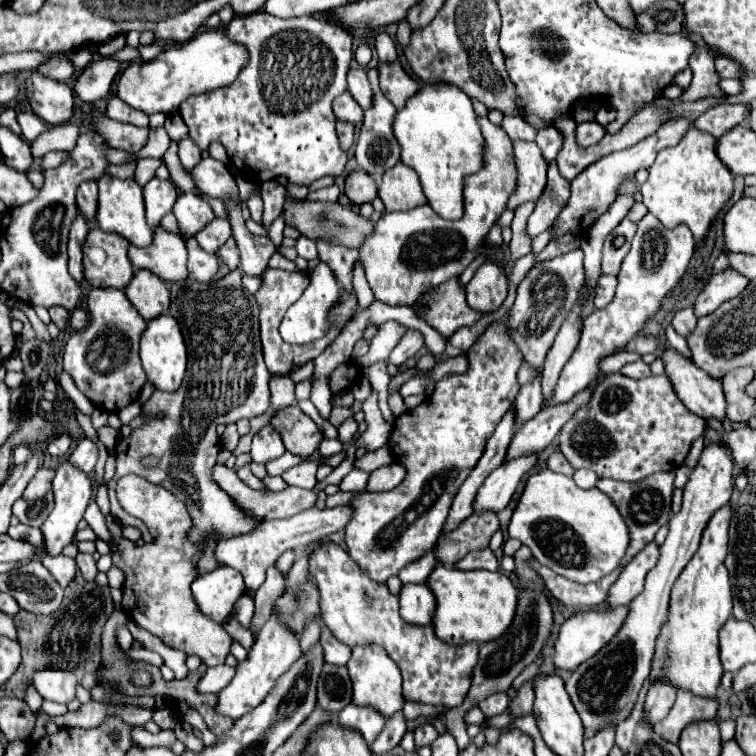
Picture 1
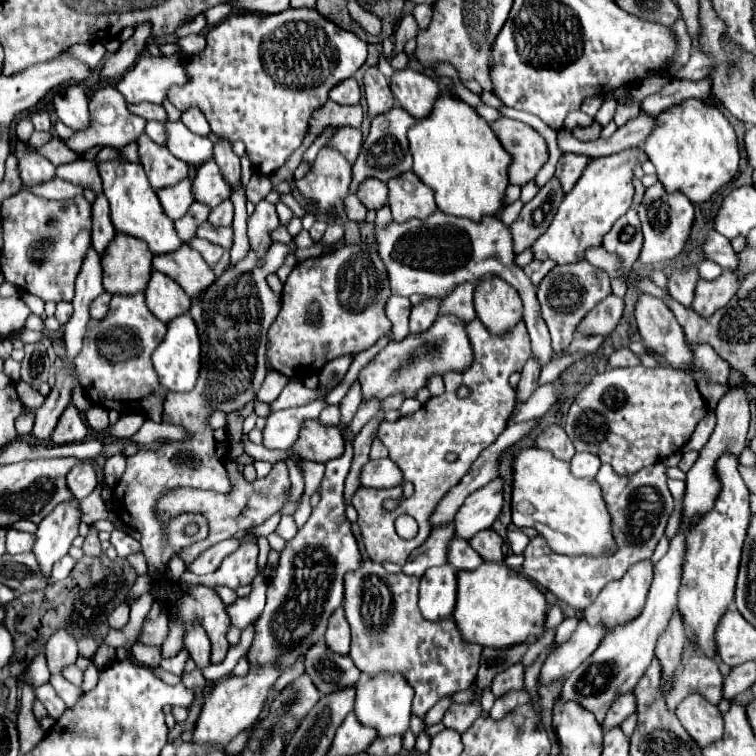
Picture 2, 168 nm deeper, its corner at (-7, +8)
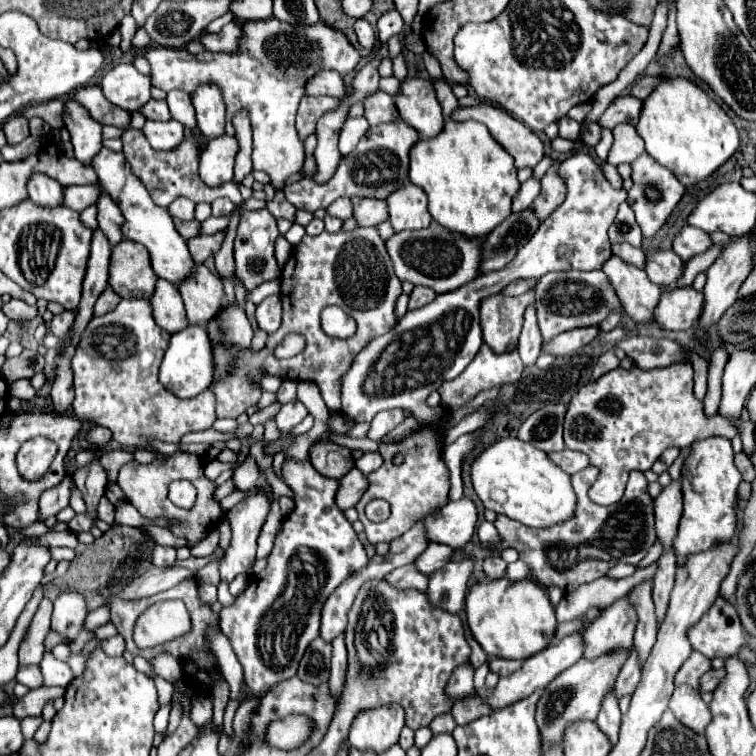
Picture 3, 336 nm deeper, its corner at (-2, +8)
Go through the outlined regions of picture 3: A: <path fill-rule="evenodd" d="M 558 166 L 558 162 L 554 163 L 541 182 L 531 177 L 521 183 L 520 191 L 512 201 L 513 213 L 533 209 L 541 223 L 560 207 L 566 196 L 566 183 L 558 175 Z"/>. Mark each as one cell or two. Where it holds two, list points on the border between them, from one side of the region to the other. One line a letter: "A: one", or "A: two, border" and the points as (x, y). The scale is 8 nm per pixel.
A: two, border (541, 182), (539, 193), (530, 204), (531, 208)

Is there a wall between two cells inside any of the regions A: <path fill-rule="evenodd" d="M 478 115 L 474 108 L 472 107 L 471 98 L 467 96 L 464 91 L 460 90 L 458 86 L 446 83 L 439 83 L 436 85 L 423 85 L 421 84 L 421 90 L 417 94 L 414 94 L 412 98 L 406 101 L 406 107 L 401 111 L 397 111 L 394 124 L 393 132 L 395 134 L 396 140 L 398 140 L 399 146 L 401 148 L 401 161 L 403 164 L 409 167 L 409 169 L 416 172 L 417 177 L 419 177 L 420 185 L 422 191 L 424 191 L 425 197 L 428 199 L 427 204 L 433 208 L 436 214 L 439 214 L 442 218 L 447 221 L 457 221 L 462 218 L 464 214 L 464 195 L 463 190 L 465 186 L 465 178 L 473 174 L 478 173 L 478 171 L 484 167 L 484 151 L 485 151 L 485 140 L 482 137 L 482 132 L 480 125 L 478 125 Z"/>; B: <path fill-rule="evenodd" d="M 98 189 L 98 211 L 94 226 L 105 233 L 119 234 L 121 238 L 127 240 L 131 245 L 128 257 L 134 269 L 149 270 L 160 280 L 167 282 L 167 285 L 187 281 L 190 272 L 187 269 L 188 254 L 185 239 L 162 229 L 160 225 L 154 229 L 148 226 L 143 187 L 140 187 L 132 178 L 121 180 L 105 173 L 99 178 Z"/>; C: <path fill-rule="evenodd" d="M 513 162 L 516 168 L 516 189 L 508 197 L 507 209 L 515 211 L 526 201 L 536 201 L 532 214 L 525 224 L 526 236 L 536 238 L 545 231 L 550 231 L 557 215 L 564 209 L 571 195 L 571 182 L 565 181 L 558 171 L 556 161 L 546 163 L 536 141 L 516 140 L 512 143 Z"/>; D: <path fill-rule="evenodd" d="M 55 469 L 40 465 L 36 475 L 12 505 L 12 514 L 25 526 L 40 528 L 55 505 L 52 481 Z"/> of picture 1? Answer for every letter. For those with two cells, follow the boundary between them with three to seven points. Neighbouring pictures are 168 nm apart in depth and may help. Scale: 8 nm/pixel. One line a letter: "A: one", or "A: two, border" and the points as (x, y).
A: one
B: two, border (153, 229), (153, 240), (145, 248), (131, 245)
C: two, border (547, 163), (544, 186), (536, 201)
D: one

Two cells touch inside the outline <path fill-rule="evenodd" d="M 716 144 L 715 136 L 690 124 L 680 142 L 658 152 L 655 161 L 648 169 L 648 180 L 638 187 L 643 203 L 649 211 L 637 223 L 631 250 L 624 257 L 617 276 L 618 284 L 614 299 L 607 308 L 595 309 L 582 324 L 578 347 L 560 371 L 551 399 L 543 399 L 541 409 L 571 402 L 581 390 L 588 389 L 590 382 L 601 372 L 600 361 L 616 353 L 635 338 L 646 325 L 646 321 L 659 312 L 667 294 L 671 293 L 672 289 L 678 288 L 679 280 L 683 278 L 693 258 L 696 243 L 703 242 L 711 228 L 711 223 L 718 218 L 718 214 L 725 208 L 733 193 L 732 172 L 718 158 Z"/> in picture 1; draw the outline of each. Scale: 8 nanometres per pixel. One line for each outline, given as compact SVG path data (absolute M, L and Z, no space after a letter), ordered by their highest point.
M689 125L680 142L658 152L648 169L648 180L638 187L649 212L671 229L688 226L696 243L702 243L711 223L733 193L733 175L716 154L717 138Z
M649 211L639 220L631 250L624 257L617 276L614 299L607 308L595 309L582 324L578 347L560 371L551 399L543 399L541 409L571 402L581 390L588 389L590 382L601 372L600 361L635 338L646 321L659 312L667 294L678 288L679 280L693 258L695 245L696 239L688 226L671 229Z

